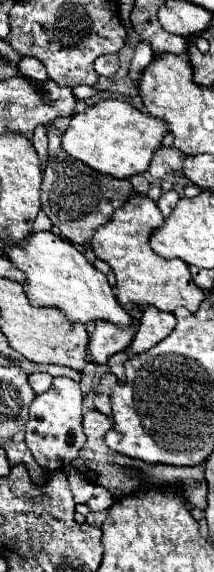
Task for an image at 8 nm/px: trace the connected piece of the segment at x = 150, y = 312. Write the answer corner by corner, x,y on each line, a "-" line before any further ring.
145,307
141,323
137,325
137,333
129,345
131,353
143,353
163,341
175,329
173,313
159,311
157,307

